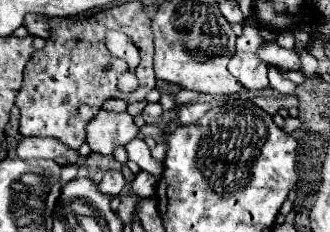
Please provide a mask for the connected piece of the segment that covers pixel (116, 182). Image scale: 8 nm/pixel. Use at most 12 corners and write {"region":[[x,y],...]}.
{"region":[[111,170],[99,182],[99,190],[117,196],[125,186],[121,170]]}

